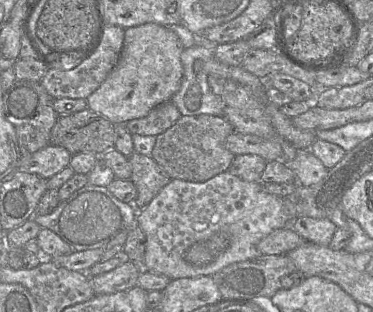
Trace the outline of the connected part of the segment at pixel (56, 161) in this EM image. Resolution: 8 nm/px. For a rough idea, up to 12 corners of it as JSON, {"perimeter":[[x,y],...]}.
{"perimeter":[[49,144],[21,157],[18,170],[49,179],[72,155]]}

